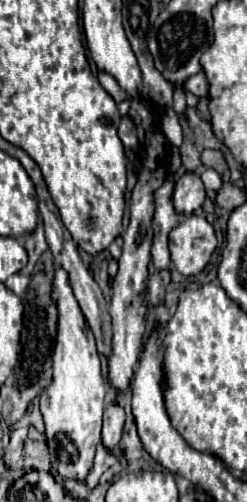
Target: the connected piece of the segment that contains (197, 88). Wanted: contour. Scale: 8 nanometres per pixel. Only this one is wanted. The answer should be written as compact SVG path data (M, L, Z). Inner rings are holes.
M198 72L198 74L190 76L190 78L186 80L186 86L184 86L184 88L186 88L188 92L196 94L198 98L206 96L206 94L208 94L208 82L206 82L206 76L204 76L202 72Z

